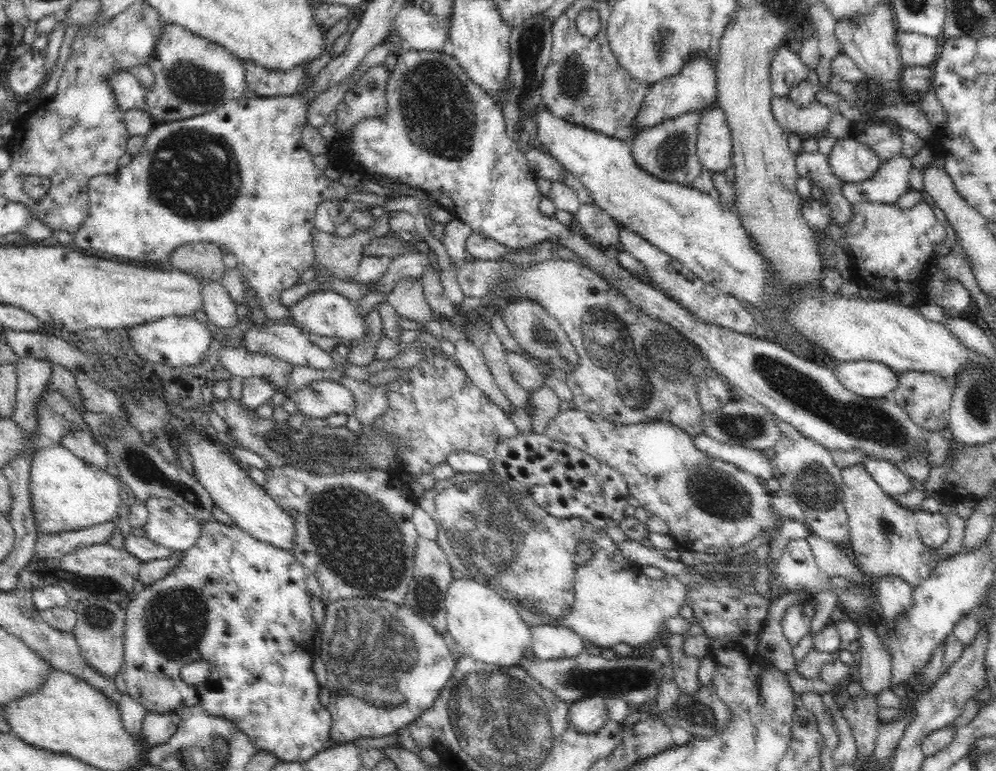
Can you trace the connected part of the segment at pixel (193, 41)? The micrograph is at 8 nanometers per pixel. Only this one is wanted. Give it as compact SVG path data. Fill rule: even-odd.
M162 23L158 38L159 46L148 58L148 68L155 78L154 86L144 87L151 117L166 122L184 120L212 112L225 102L246 94L244 63L226 48L174 24Z

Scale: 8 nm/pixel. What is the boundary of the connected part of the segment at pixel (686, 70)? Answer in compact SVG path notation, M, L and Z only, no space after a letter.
M701 55L688 62L676 76L664 78L664 80L649 87L642 101L642 108L640 108L640 112L636 116L636 120L632 122L634 133L640 133L645 129L662 125L665 121L695 111L702 111L714 105L717 100L714 66L715 63L712 63L708 57Z

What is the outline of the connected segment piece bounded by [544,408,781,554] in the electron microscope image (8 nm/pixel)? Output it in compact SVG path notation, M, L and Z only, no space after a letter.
M578 408L561 410L544 432L551 439L563 442L600 460L622 475L630 495L638 499L641 507L651 516L660 518L676 542L677 549L724 554L740 548L748 542L781 523L768 497L768 488L758 477L741 470L725 460L711 458L694 445L693 436L668 421L649 420L638 424L618 424Z

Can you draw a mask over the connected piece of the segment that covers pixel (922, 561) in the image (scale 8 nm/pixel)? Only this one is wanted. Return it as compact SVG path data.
M864 464L844 468L841 476L843 504L849 517L849 553L864 571L867 582L876 586L882 575L900 575L912 588L920 585L942 558L939 558L939 550L926 547L920 540L915 509L904 508L886 495Z

